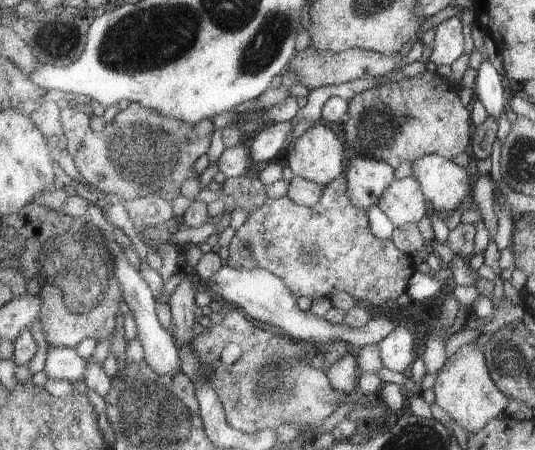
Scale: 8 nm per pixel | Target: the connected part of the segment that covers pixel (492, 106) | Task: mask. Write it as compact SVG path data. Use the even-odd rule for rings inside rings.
M484 59L478 68L474 98L478 98L484 105L490 116L501 118L507 110L507 94L503 75L497 72L497 68L491 62Z

